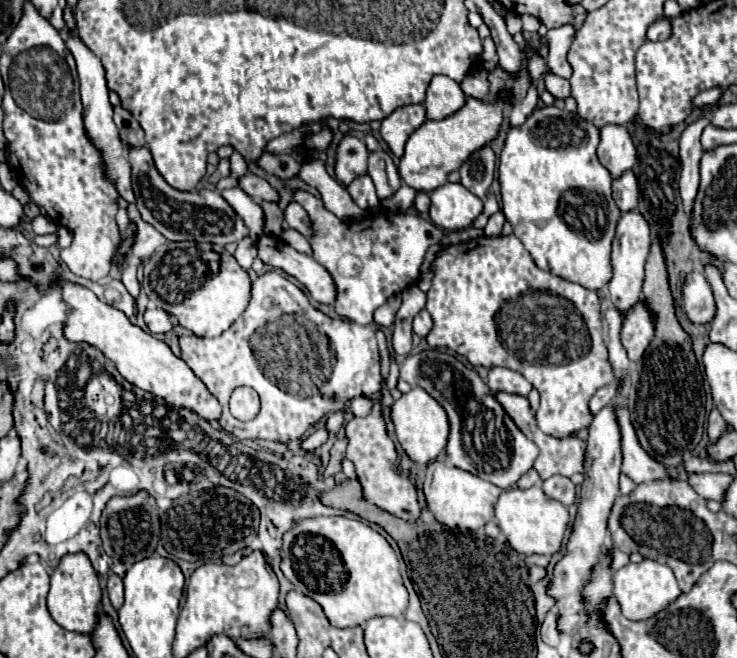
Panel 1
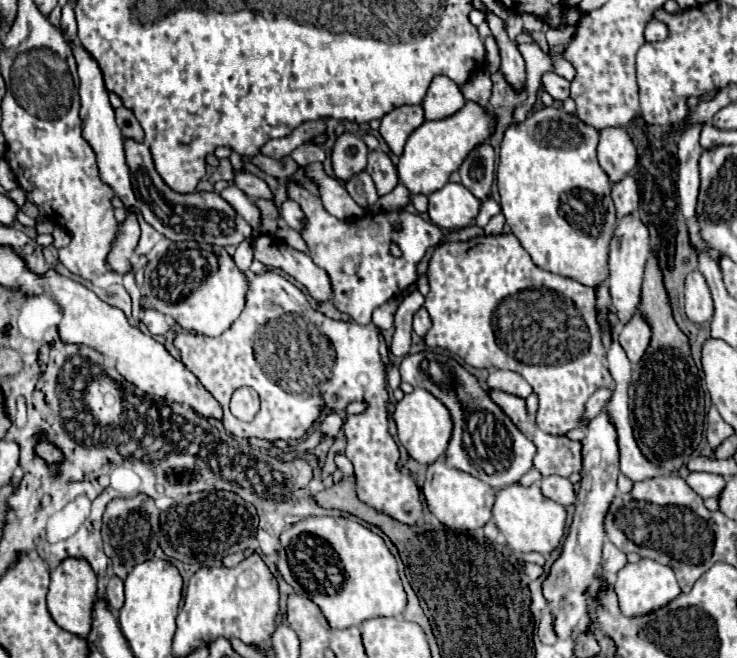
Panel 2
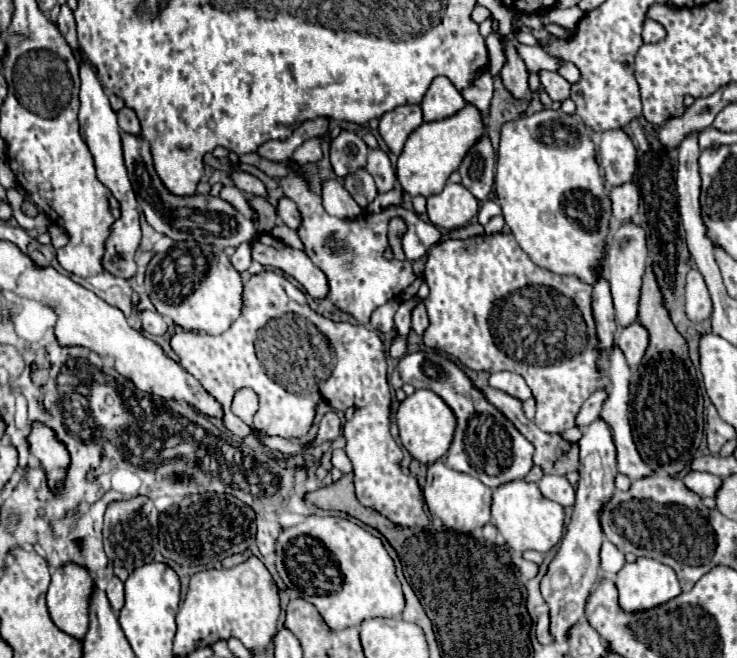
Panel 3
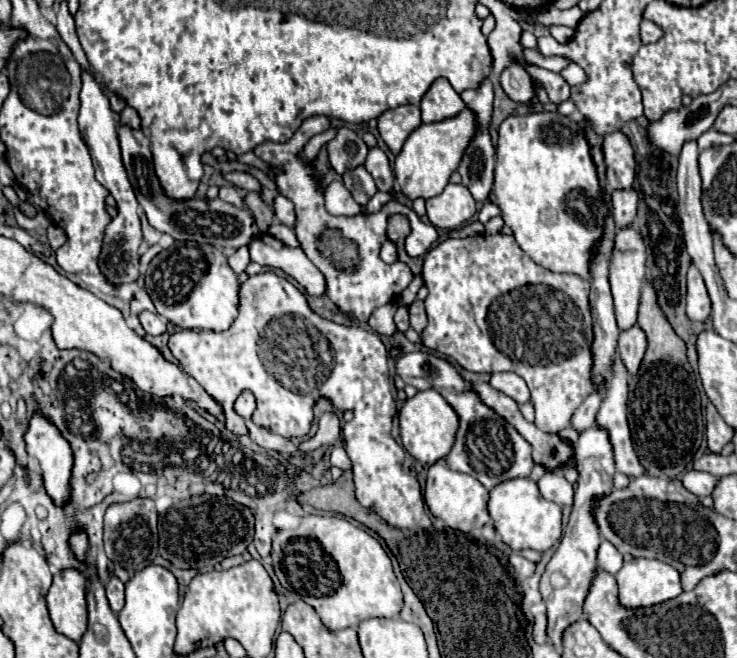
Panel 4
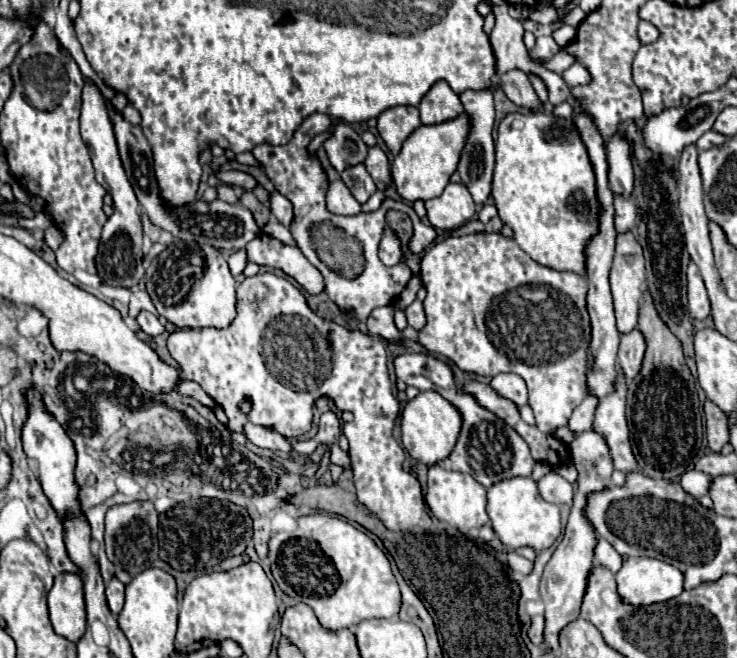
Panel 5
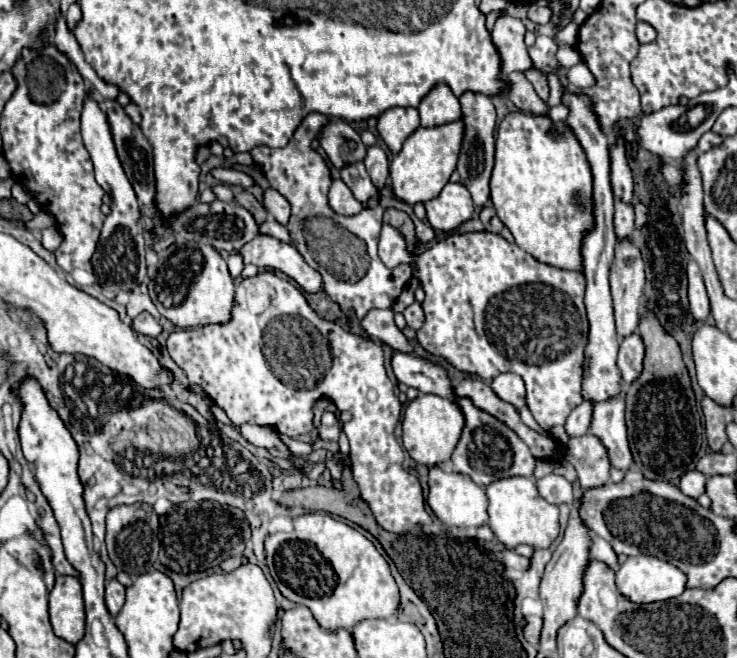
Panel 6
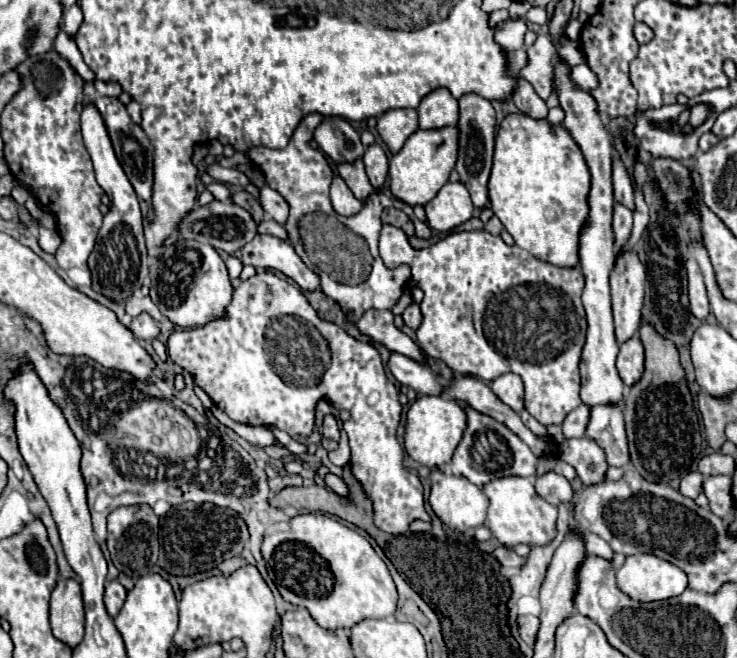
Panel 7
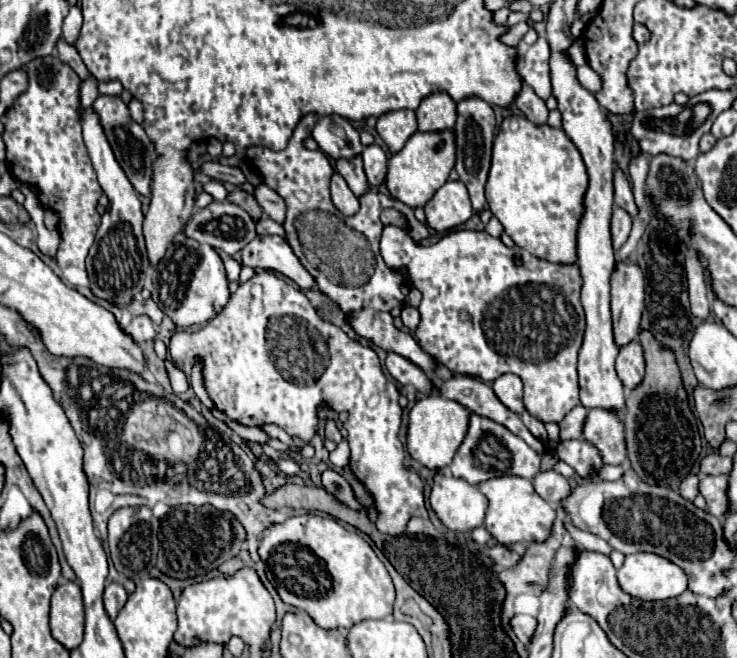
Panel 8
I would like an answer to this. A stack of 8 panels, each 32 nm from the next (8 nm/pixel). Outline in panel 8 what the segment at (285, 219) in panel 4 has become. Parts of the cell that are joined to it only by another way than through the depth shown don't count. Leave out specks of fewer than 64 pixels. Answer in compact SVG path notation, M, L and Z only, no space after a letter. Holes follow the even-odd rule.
M260 184L254 188L254 198L258 200L258 204L266 216L270 216L272 220L276 220L280 224L284 222L286 206L284 206L284 200L274 190L270 190L266 184Z

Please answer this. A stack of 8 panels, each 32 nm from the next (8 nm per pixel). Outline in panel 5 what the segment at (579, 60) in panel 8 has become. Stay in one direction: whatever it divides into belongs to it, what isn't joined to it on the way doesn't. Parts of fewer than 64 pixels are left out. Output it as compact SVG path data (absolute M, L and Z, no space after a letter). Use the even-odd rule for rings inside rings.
M560 50L550 62L546 62L544 66L548 66L548 70L556 72L556 74L562 74L564 70L568 70L572 64L576 62L576 56L570 54L568 50Z

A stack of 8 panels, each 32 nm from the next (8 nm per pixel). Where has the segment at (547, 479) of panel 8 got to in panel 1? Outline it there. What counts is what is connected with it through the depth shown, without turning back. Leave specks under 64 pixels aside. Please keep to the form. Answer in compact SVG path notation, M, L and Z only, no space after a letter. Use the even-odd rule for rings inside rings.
M550 476L542 482L542 490L552 500L558 500L564 506L570 506L576 502L576 488L566 476Z

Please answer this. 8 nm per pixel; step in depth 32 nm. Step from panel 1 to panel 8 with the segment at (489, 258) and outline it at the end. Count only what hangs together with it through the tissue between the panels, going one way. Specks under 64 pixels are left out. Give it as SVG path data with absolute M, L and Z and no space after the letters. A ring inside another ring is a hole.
M386 226L382 232L382 240L380 240L380 254L386 260L386 264L390 268L406 268L408 276L412 280L412 286L418 288L422 292L422 302L418 306L420 310L420 324L416 328L416 340L420 342L420 346L436 356L446 368L450 368L454 374L466 374L466 376L474 376L480 378L484 382L494 382L496 378L500 378L502 374L516 374L522 378L524 382L524 396L528 400L526 410L538 418L540 422L560 422L566 412L570 412L574 406L580 404L578 400L578 372L576 372L576 360L578 360L578 350L582 344L582 334L584 334L584 310L580 306L580 286L582 286L582 278L580 278L580 270L578 264L556 264L556 262L548 262L542 258L532 256L528 250L522 250L518 246L514 248L506 248L500 238L492 238L490 234L482 232L474 232L474 230L454 230L450 234L446 234L444 238L440 238L436 244L432 246L422 246L418 242L414 242L402 228L398 226ZM514 254L522 254L522 266L516 266L512 256Z

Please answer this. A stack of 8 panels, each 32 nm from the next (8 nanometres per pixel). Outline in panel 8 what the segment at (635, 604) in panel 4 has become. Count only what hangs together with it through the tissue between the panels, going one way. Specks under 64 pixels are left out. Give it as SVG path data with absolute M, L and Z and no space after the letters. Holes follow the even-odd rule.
M652 552L628 554L618 570L618 582L624 592L640 600L666 600L688 588L686 572Z

